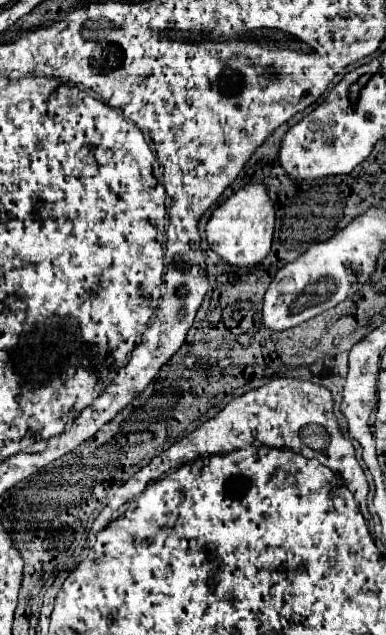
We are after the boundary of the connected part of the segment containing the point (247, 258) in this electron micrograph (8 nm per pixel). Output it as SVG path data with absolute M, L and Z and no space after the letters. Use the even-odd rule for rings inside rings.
M249 184L229 196L211 214L205 234L209 248L235 268L253 268L271 252L271 240L275 230L275 210L263 184Z

